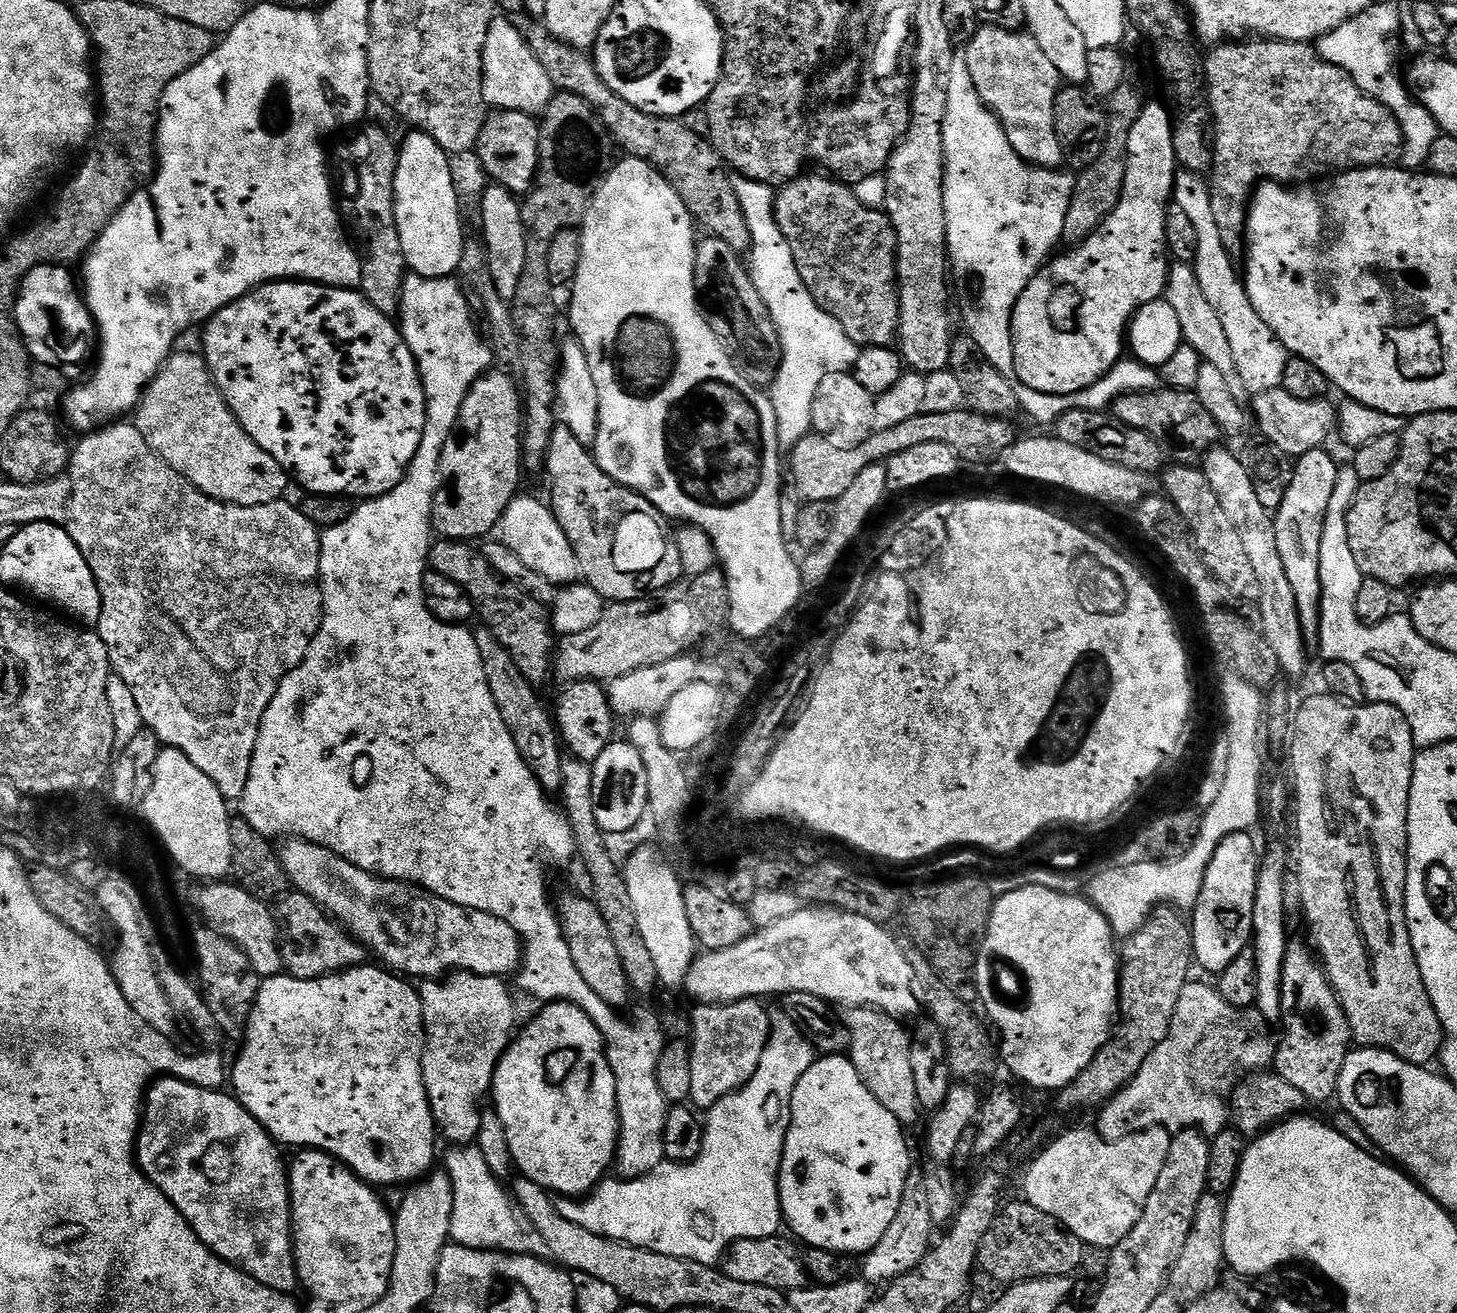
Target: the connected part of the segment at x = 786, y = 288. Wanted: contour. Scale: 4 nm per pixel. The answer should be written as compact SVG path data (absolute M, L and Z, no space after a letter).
M743 178L735 181L735 188L752 239L751 249L746 256L746 267L752 273L754 286L758 290L758 294L762 294L762 302L766 302L766 306L770 310L770 318L780 335L780 349L784 357L780 359L780 369L776 375L776 380L770 385L770 395L778 422L778 438L780 439L781 449L790 450L798 442L802 442L802 438L806 438L812 432L814 394L818 390L818 385L822 383L822 378L839 372L851 372L856 361L858 346L846 334L846 330L842 330L842 326L838 326L834 317L826 314L826 310L822 310L817 304L811 302L796 304L796 292L792 289L792 280L794 284L792 255L782 230L778 230L776 225L776 192L773 188L762 182L754 182Z

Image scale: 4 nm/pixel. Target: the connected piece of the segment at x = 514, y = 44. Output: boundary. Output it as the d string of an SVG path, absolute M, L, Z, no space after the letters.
M493 18L490 22L490 30L486 30L486 46L482 50L482 70L482 98L489 109L514 110L534 117L548 109L554 95L550 74L546 74L542 62L538 62L526 38L513 26L511 19Z

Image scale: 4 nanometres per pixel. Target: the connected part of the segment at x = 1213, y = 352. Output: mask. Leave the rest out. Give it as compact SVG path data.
M1173 263L1168 270L1168 281L1164 287L1162 299L1174 310L1174 315L1178 317L1178 326L1182 326L1184 335L1183 343L1192 348L1200 355L1201 361L1216 369L1226 377L1226 383L1230 385L1234 398L1238 402L1247 405L1250 400L1250 393L1242 382L1238 370L1234 366L1234 350L1230 350L1230 341L1226 338L1226 329L1222 326L1222 321L1218 319L1218 313L1214 306L1206 298L1206 293L1198 282L1198 274L1192 264Z

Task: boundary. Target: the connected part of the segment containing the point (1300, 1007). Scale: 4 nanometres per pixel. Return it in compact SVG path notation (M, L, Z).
M1292 942L1284 959L1280 991L1284 1041L1279 1041L1276 1049L1274 1068L1290 1086L1302 1090L1308 1101L1316 1102L1336 1096L1338 1078L1350 1051L1352 1032L1319 959L1309 949L1308 952L1302 945Z

